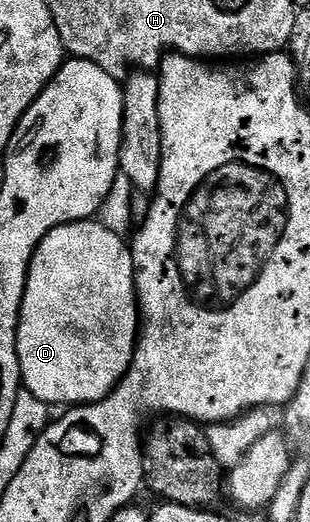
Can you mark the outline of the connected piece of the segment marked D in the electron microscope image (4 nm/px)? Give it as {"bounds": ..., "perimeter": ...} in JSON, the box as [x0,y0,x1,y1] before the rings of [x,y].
{"bounds":[17,220,140,408],"perimeter":[[[98,220],[70,222],[53,228],[53,232],[49,232],[49,236],[41,239],[35,250],[35,255],[31,258],[31,267],[27,269],[27,287],[19,309],[17,356],[19,357],[19,376],[22,385],[33,396],[37,396],[37,400],[48,403],[52,407],[74,408],[85,406],[88,402],[100,402],[101,399],[111,395],[115,386],[127,375],[127,369],[130,368],[135,355],[135,343],[139,341],[140,325],[139,297],[135,294],[135,265],[133,264],[131,247],[125,241],[124,235],[109,232],[109,228],[105,228]]]}

